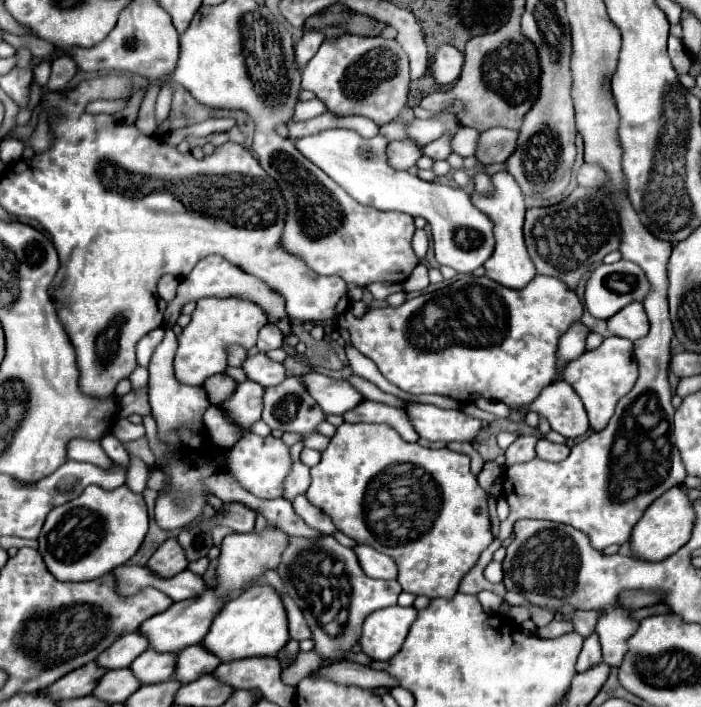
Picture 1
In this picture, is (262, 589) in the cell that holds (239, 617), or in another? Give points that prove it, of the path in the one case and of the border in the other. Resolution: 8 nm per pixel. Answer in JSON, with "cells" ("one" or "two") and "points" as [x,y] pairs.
{"cells":"one","points":[[260,601]]}

